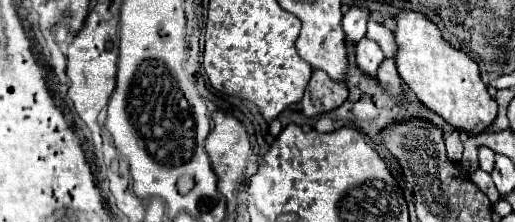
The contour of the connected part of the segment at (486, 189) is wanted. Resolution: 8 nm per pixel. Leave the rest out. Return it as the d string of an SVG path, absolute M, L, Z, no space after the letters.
M477 169L475 173L471 173L471 179L475 181L475 185L489 197L491 203L495 203L499 199L499 191L495 189L495 183L491 181L491 175L483 169Z

